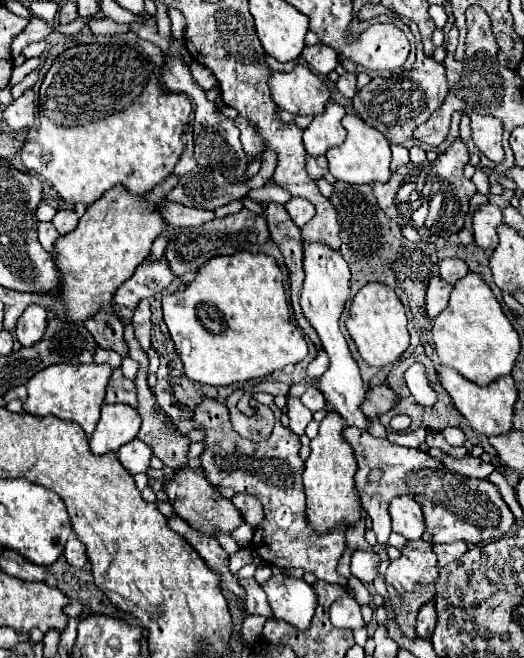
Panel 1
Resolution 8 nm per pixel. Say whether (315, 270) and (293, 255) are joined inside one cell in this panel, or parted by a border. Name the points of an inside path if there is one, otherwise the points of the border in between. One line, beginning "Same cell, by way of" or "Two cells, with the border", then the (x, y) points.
Two cells, with the border (303, 243), (305, 278), (303, 290), (301, 291), (300, 306), (306, 320), (317, 332), (321, 345)

